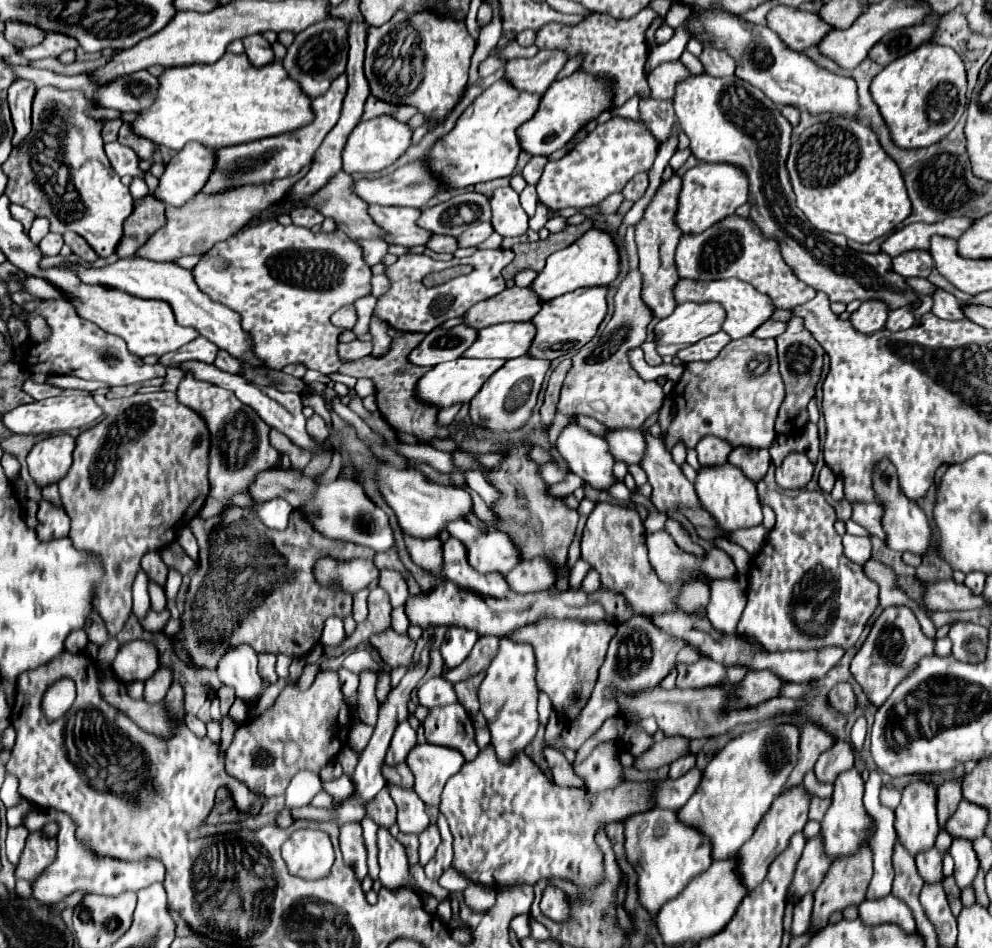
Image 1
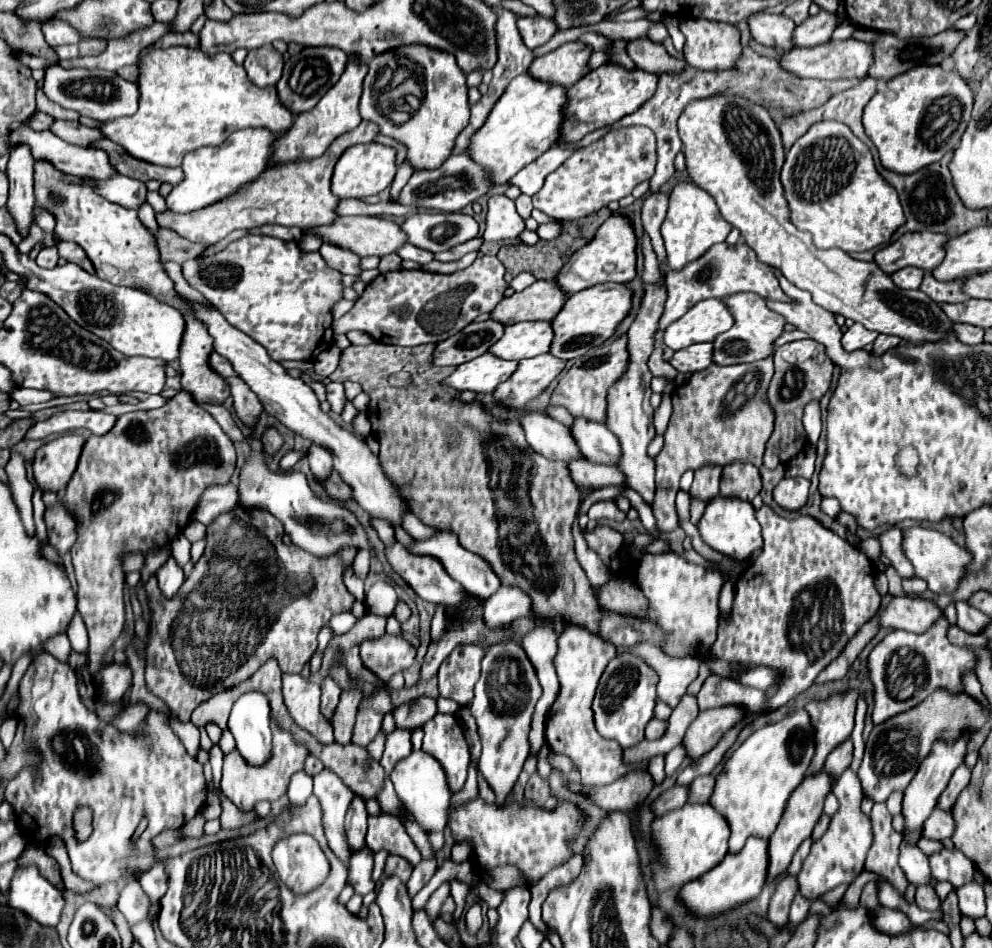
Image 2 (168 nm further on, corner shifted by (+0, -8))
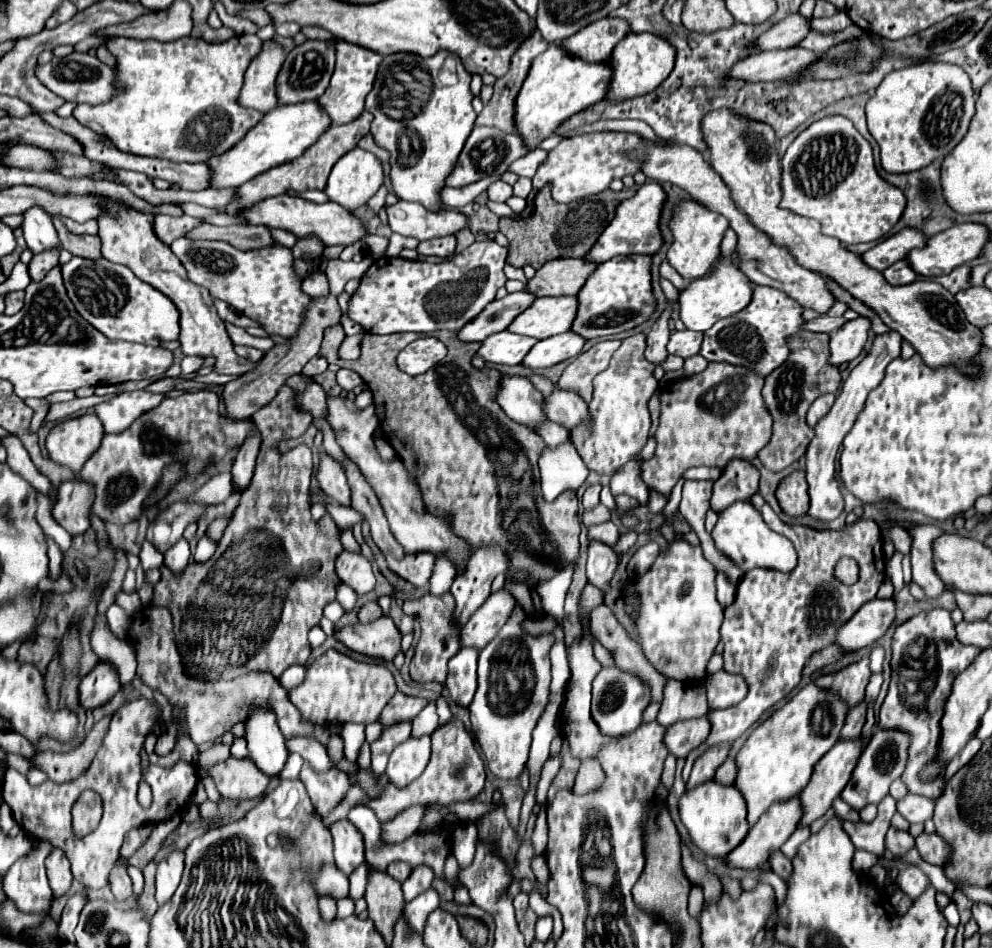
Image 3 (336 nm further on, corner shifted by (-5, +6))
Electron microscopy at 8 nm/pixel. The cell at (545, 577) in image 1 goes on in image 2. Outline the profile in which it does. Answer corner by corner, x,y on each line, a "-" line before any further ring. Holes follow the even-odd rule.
500,586
498,592
484,602
484,620
490,628
498,628
498,624
506,624
530,612
532,598
522,588
514,586

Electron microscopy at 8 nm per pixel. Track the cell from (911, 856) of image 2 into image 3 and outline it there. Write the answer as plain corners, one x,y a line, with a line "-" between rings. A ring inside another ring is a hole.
891,826
887,836
885,836
885,846
887,846
887,850
891,854
901,856
901,854
905,854
907,850
911,850
915,846
915,840
913,840
913,836
909,832
901,832
901,830
895,830

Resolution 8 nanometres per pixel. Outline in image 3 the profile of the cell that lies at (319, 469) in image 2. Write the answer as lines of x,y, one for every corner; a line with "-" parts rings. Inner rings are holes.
325,450
321,452
321,464
319,464
317,480
319,480
323,494
337,500
341,506
351,506
351,488
347,486
347,478
343,474
343,468

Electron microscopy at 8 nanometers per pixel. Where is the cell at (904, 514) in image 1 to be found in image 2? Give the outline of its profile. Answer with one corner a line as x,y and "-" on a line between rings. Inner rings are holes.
912,526
904,530
902,550
904,550
904,556
910,560
910,564
914,566
914,574
918,578
924,578
928,582
928,588
934,594
952,594
954,588
958,586
958,580
966,576
964,570
966,570
966,564
970,562
970,554
958,544
954,544
950,536
938,530
924,528
924,526

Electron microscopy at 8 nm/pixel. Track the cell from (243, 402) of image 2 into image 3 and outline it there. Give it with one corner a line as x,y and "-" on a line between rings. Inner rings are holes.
255,432
251,438
247,438
247,442
239,448
237,458
233,462
231,468
231,476
233,476
233,488
235,492
243,492
247,490
251,478
253,478
253,468
255,468
255,458
261,446
261,434

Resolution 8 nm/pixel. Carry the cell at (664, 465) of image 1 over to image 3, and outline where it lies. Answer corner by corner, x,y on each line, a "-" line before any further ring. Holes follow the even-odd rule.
633,334
621,342
609,368
593,380
593,400
589,402
591,422
581,422
571,430
571,442
579,450
585,466
597,474
613,476
617,468
629,462
647,442
651,416
647,402
657,390
651,362
645,360
645,334

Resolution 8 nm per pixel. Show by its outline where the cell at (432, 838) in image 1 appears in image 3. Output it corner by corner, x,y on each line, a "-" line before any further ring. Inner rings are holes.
417,866
411,876
401,884
403,888
403,896
405,896
405,902
411,902
415,900
421,892
425,892
433,882
433,874
431,870
427,870
427,866

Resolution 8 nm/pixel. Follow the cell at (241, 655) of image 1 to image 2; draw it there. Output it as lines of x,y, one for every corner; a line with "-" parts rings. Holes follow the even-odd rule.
244,692
232,708
230,720
228,720
228,728
236,740
236,748
240,750
240,754
250,762
250,764
262,764
268,760
270,750
272,750
272,732
270,732
270,704
264,698
262,692

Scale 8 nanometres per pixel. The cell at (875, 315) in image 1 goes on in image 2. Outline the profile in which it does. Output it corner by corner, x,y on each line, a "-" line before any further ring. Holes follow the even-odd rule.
852,324
842,336
842,346
848,352
858,350
858,348
866,348
868,344
872,344
876,340
876,336
878,336
878,332
872,332
868,328
864,328
862,324

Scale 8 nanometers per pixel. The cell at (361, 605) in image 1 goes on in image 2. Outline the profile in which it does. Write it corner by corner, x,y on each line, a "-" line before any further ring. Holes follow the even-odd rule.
350,568
350,572
346,572
344,580
346,580
346,588
350,588
350,592
354,594
354,598
356,598
358,602
364,602
364,598
366,598
366,592
364,592
364,582
360,582
360,580
354,576
352,568

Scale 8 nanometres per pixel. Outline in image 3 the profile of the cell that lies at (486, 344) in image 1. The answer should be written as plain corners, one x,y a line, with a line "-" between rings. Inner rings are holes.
545,296
537,298
527,312
511,322
509,330
515,334
533,336
537,340
571,330
577,314
577,296

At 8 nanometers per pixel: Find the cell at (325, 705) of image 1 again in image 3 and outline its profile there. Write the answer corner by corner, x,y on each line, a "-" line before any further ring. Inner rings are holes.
233,756
211,768
199,766
199,778
205,776
213,778
221,796
235,800
259,798
271,780
253,764
253,760
237,760

